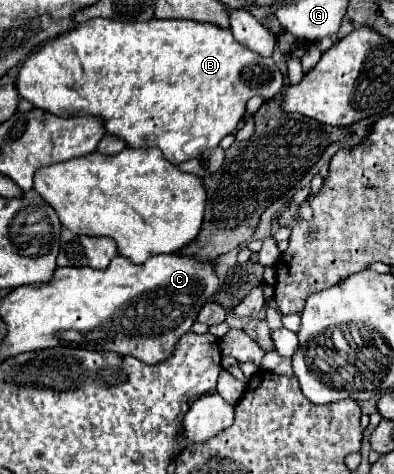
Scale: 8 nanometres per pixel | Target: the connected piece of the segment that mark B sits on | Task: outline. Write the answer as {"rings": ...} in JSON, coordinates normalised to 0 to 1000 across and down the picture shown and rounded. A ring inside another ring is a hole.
{"rings":[[[234,40],[218,44],[213,53],[193,53],[183,65],[122,86],[117,95],[107,95],[91,112],[81,112],[51,141],[46,154],[46,171],[41,171],[41,188],[51,196],[56,209],[71,209],[86,226],[142,238],[152,247],[183,247],[203,238],[218,243],[254,243],[264,251],[264,268],[274,281],[305,289],[320,297],[325,310],[376,310],[391,306],[416,323],[416,335],[431,340],[437,348],[457,348],[497,327],[508,327],[518,314],[538,314],[553,310],[553,302],[563,297],[563,289],[574,289],[579,281],[589,281],[609,255],[609,247],[619,243],[619,226],[624,213],[645,200],[665,205],[665,209],[690,209],[701,196],[711,196],[721,188],[721,158],[711,154],[706,137],[695,133],[690,120],[665,120],[655,112],[645,112],[640,103],[629,103],[624,95],[604,91],[589,74],[589,61],[548,61],[548,53],[508,53],[497,44],[411,44],[411,40],[381,40],[381,44],[360,44],[360,49],[299,49],[299,44],[274,44],[274,40]],[[472,302],[497,302],[492,310],[472,310]]]}

